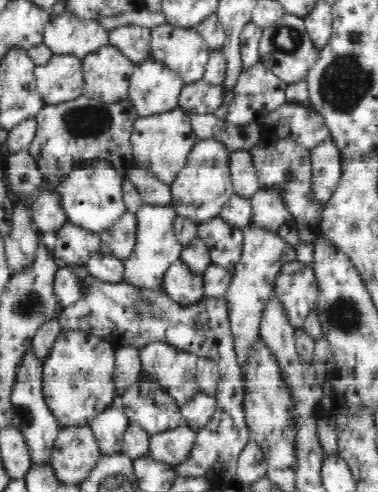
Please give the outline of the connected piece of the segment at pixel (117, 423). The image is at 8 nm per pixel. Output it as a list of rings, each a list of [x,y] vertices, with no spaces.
[[[117,394],[109,410],[102,411],[89,425],[103,455],[122,452],[123,435],[131,421],[124,414],[121,400],[121,395]]]

